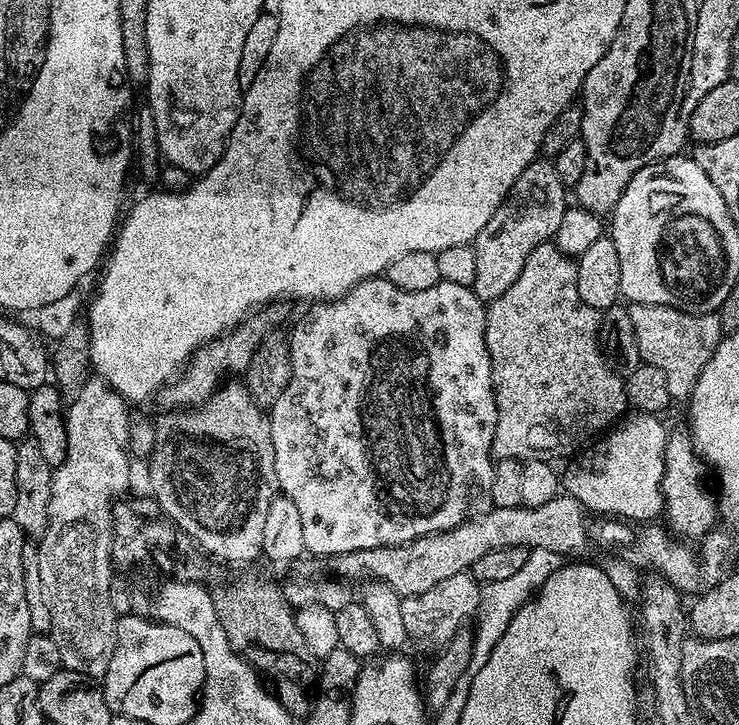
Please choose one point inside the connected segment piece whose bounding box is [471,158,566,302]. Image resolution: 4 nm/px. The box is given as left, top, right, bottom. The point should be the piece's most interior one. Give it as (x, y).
(530, 215)

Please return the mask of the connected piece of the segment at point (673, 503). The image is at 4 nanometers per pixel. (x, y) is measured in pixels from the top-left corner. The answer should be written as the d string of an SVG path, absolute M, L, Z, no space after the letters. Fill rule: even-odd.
M687 427L672 428L668 433L664 451L664 473L660 489L664 495L663 515L668 516L666 524L677 537L693 536L699 538L706 532L713 531L718 524L718 496L708 485L710 469L696 454L691 431Z

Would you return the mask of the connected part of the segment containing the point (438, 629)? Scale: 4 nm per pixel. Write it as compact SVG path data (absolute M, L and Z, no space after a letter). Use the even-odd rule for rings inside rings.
M468 572L454 574L454 578L446 578L446 582L438 582L426 594L405 596L401 599L402 626L406 626L409 641L420 648L439 650L448 645L465 627L464 624L475 617L480 607L481 585Z

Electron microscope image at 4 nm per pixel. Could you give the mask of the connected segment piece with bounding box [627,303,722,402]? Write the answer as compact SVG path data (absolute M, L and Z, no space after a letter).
M629 303L627 309L630 322L634 322L641 361L658 366L658 370L667 374L666 383L673 401L687 401L698 382L698 374L702 374L722 339L719 315L695 316L693 312L653 304Z

